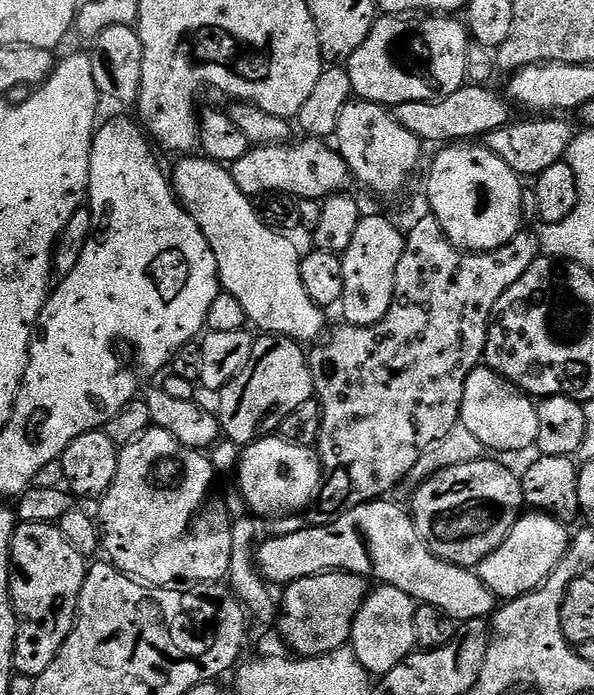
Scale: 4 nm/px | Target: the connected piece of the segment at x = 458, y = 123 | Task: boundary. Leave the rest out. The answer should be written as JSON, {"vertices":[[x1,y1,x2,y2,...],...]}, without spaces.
{"vertices":[[465,83,464,87,454,90,454,94,443,96,440,100,402,102,395,105,394,115,418,139,427,143,429,140,435,146,444,146,449,142,472,142,487,137,489,132,498,130,513,119,513,105,494,89,472,83]]}

